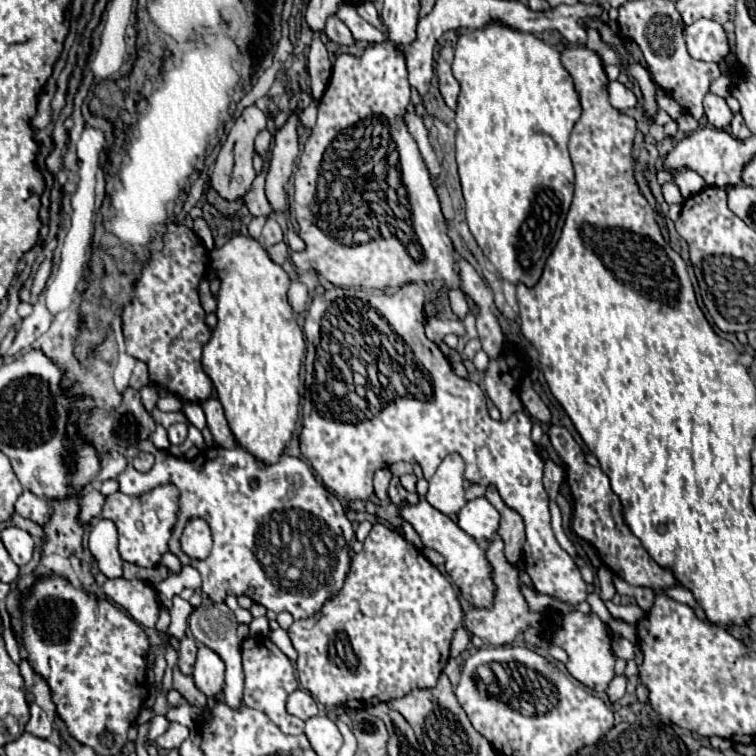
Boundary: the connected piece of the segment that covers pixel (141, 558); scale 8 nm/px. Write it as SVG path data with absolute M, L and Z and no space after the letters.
M173 483L151 489L147 495L123 495L113 493L105 497L99 519L111 519L119 531L119 553L123 561L131 561L143 567L155 567L169 551L171 531L179 513L179 489Z

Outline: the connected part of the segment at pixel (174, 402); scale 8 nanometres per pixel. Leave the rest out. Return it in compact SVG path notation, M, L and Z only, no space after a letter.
M171 393L165 399L159 399L159 403L157 403L157 407L161 411L181 411L183 405L185 405L185 401L179 399L177 395L171 395Z

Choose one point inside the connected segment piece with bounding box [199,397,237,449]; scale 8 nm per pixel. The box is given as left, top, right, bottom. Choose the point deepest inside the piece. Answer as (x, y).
(212, 408)

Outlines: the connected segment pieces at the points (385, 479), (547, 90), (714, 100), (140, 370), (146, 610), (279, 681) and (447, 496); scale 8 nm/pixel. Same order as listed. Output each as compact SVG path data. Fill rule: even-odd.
M379 469L379 471L375 471L375 475L373 475L373 485L375 485L375 495L377 495L379 499L385 499L385 497L387 497L389 479L391 479L391 471L389 471L389 469Z
M491 23L485 29L459 37L453 75L461 83L459 105L455 111L455 149L467 225L501 279L513 285L523 283L535 287L543 275L545 261L559 241L573 197L573 165L567 141L571 129L581 117L573 79L563 69L557 49L545 45L533 33L521 33L501 23Z
M707 93L705 95L705 101L703 101L703 107L705 107L705 115L709 119L709 123L717 129L723 129L729 125L733 113L729 109L729 105L725 103L723 97L715 95L715 93Z
M137 361L129 385L131 385L133 389L141 389L141 387L149 385L149 371L147 371L147 365L145 365L143 361Z
M123 577L107 579L103 591L109 599L121 605L141 627L155 627L161 603L157 591L145 581L125 581Z
M247 637L241 649L243 649L243 671L245 671L245 697L243 697L245 705L263 711L287 735L303 733L305 723L285 711L287 695L299 687L299 681L293 675L295 669L287 659L287 655L269 637Z
M451 453L429 481L427 501L445 515L455 515L465 505L463 467L463 459L457 453Z

